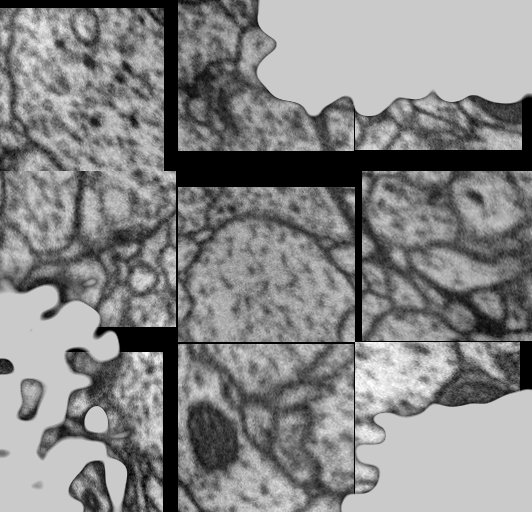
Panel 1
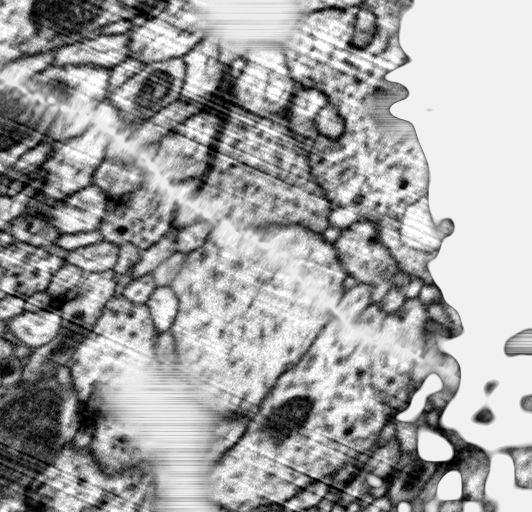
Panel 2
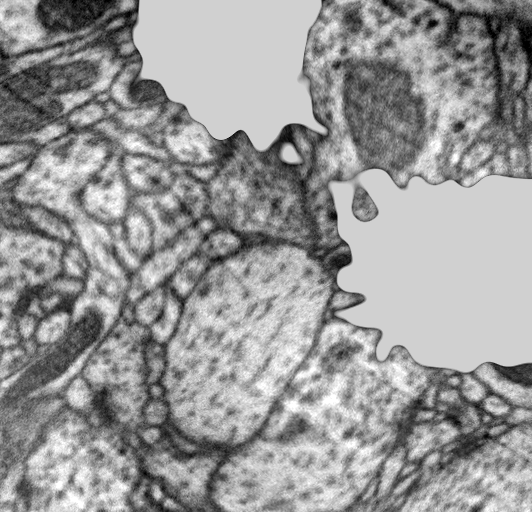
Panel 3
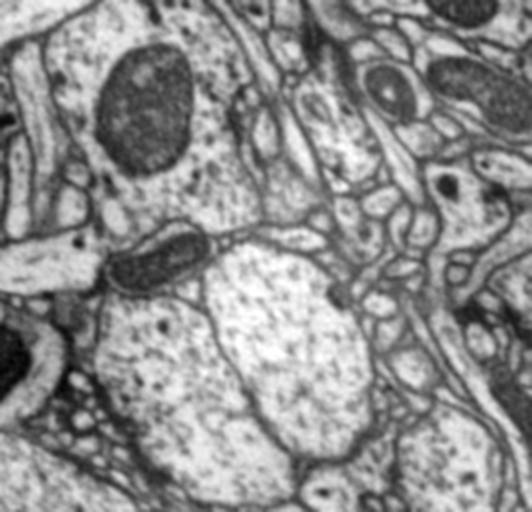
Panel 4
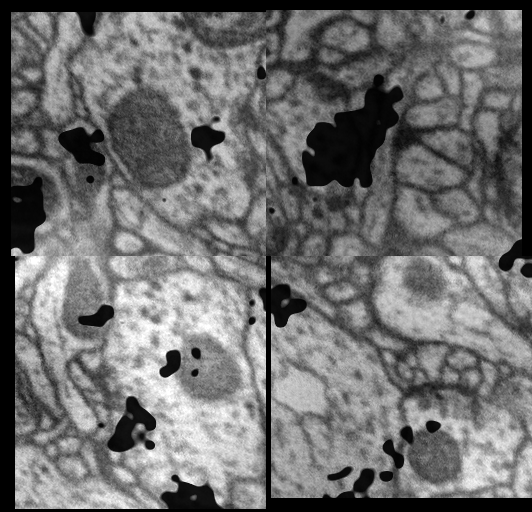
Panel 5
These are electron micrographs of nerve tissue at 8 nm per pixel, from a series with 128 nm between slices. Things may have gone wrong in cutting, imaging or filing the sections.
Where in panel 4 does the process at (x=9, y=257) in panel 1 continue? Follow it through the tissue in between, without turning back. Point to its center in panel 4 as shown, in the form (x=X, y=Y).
(x=17, y=223)

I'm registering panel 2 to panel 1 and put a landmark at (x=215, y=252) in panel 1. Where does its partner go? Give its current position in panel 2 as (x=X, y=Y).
(x=325, y=252)

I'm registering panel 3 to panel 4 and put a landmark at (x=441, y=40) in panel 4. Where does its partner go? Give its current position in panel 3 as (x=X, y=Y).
(x=100, y=38)

